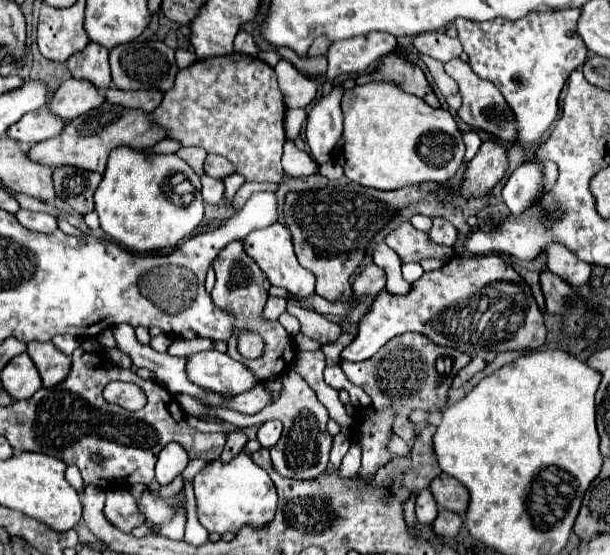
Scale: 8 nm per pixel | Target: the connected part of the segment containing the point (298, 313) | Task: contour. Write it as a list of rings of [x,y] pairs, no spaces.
[[[289,302],[287,304],[287,312],[293,314],[301,322],[301,332],[305,336],[313,338],[315,342],[319,342],[323,346],[325,344],[333,344],[339,338],[339,334],[341,334],[341,326],[339,324],[335,324],[335,322],[327,320],[325,316],[313,312],[311,308],[303,308],[303,306],[295,304],[295,302]]]

